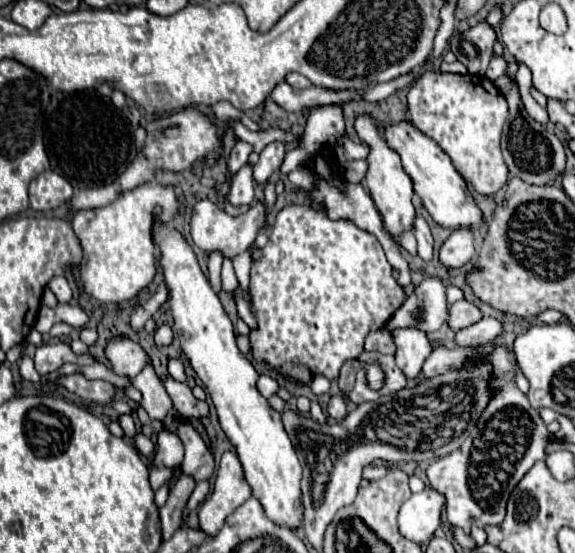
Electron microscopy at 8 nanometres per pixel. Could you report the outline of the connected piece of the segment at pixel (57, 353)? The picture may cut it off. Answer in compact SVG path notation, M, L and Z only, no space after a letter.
M52 342L52 344L42 344L36 348L36 370L40 374L48 374L54 372L56 368L60 368L66 362L74 362L82 365L89 365L95 362L95 359L88 353L76 355L66 342Z

